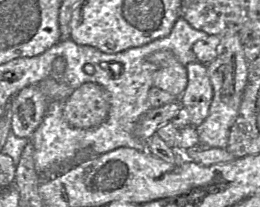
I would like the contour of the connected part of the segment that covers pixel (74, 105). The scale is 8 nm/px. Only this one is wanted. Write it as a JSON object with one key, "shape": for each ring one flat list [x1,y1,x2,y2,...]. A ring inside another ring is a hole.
{"shape":[[87,82,74,90,64,101,63,116,78,129,91,129,102,124,109,111,109,97,105,89]]}

